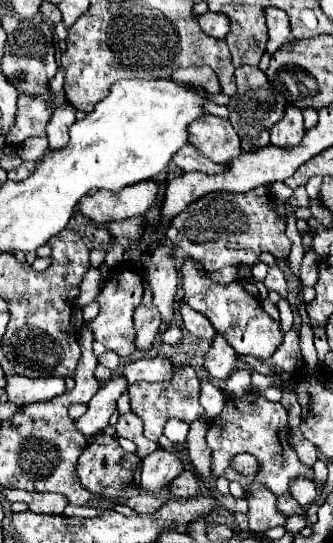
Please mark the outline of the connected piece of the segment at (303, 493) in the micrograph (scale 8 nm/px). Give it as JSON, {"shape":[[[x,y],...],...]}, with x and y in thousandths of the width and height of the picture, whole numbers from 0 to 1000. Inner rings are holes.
{"shape":[[[892,882],[880,893],[874,893],[874,912],[904,926],[910,937],[922,937],[946,919],[952,919],[952,897],[940,886],[904,886]]]}

